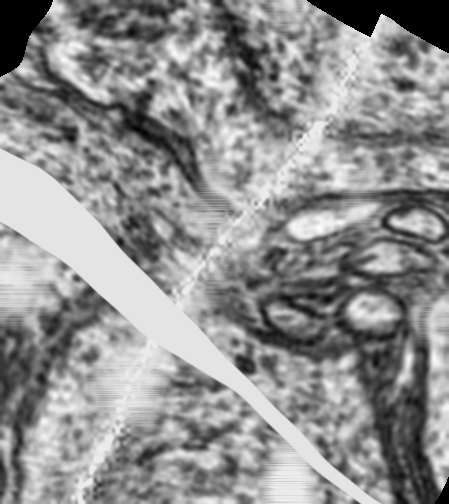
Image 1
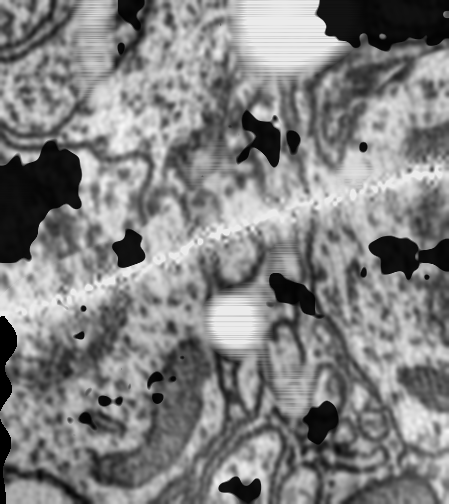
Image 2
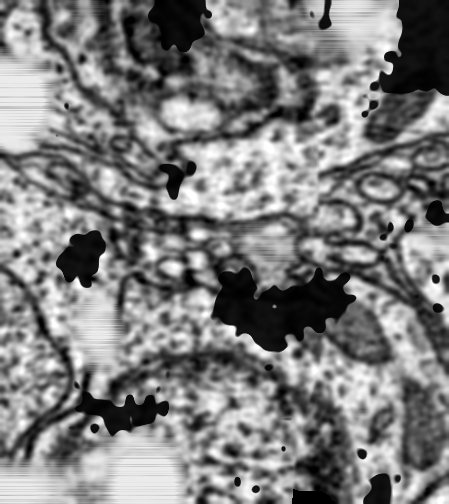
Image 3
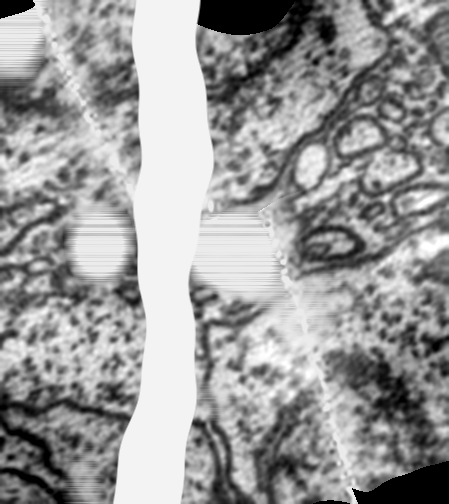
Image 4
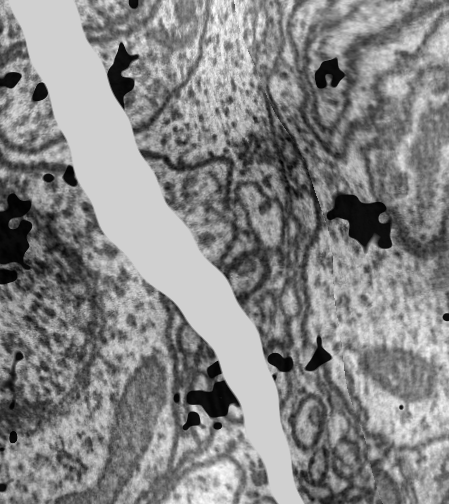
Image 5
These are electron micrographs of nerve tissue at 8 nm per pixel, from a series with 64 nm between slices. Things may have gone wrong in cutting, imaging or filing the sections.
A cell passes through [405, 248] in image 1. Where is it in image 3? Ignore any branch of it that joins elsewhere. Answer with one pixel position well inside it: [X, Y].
[331, 217]

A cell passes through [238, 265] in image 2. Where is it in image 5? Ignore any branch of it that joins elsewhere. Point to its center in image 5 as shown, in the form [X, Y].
[241, 284]

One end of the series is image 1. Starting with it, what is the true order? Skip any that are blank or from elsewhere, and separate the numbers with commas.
1, 4, 2, 5, 3

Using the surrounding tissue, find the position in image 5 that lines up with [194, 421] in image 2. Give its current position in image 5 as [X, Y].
[140, 456]

